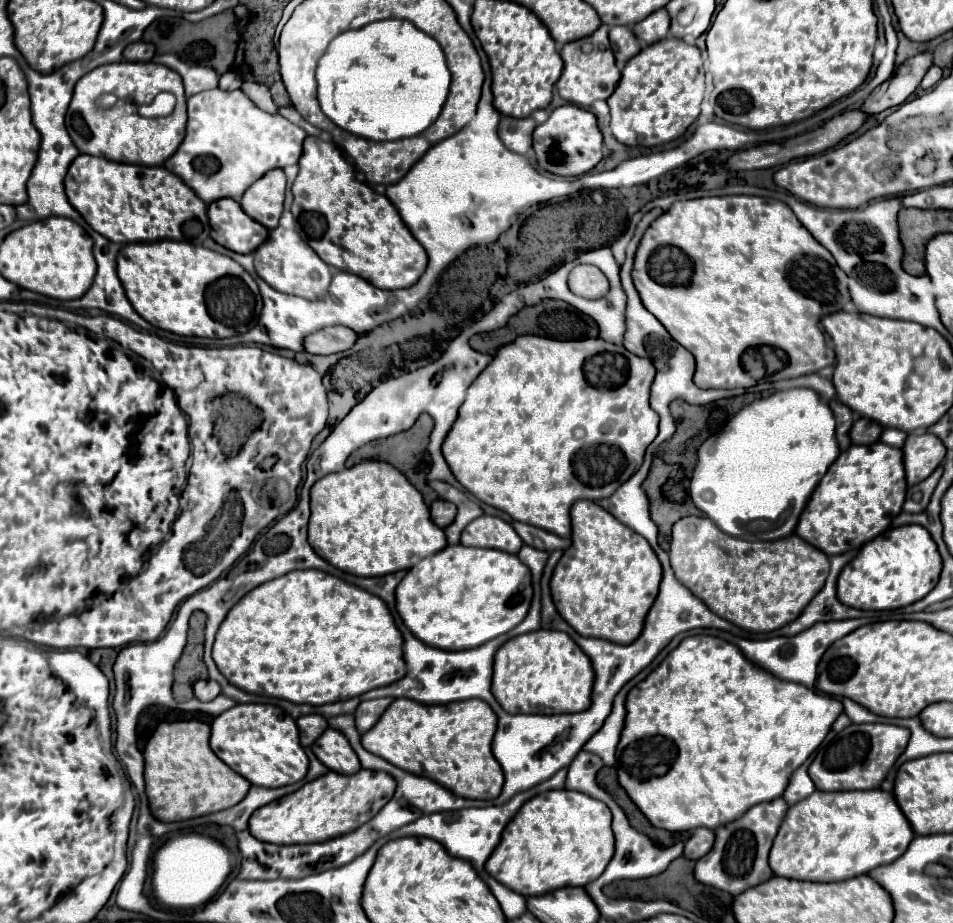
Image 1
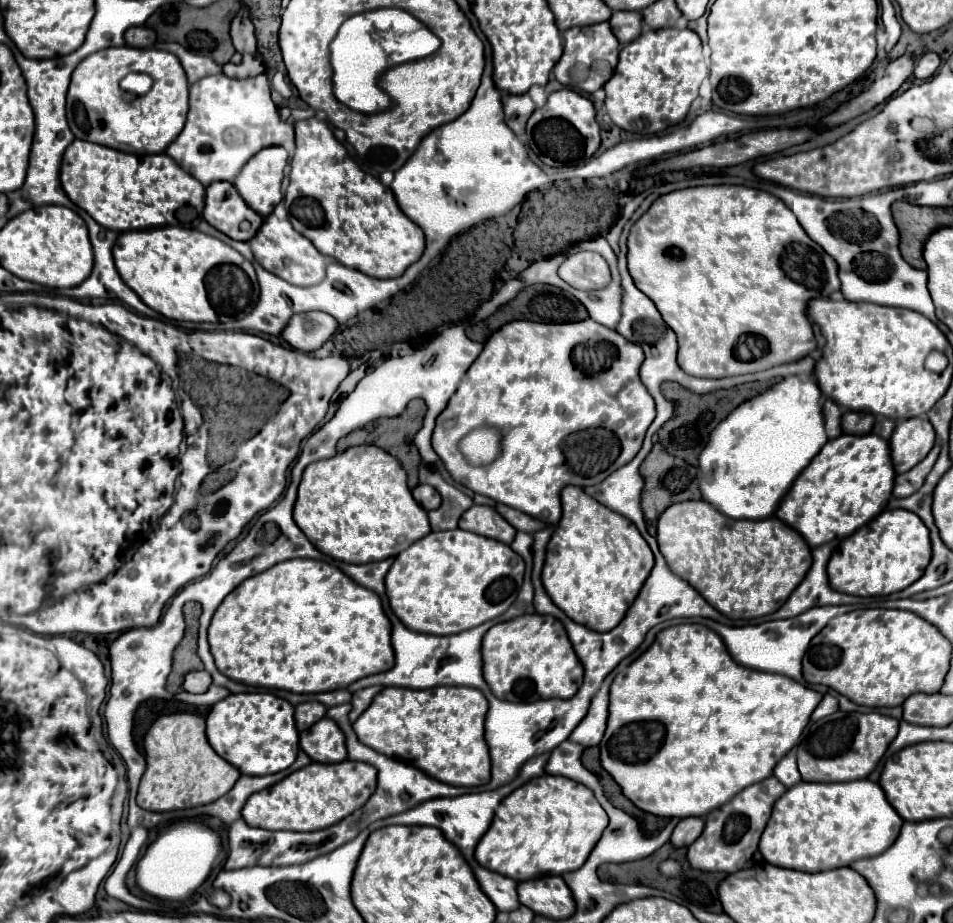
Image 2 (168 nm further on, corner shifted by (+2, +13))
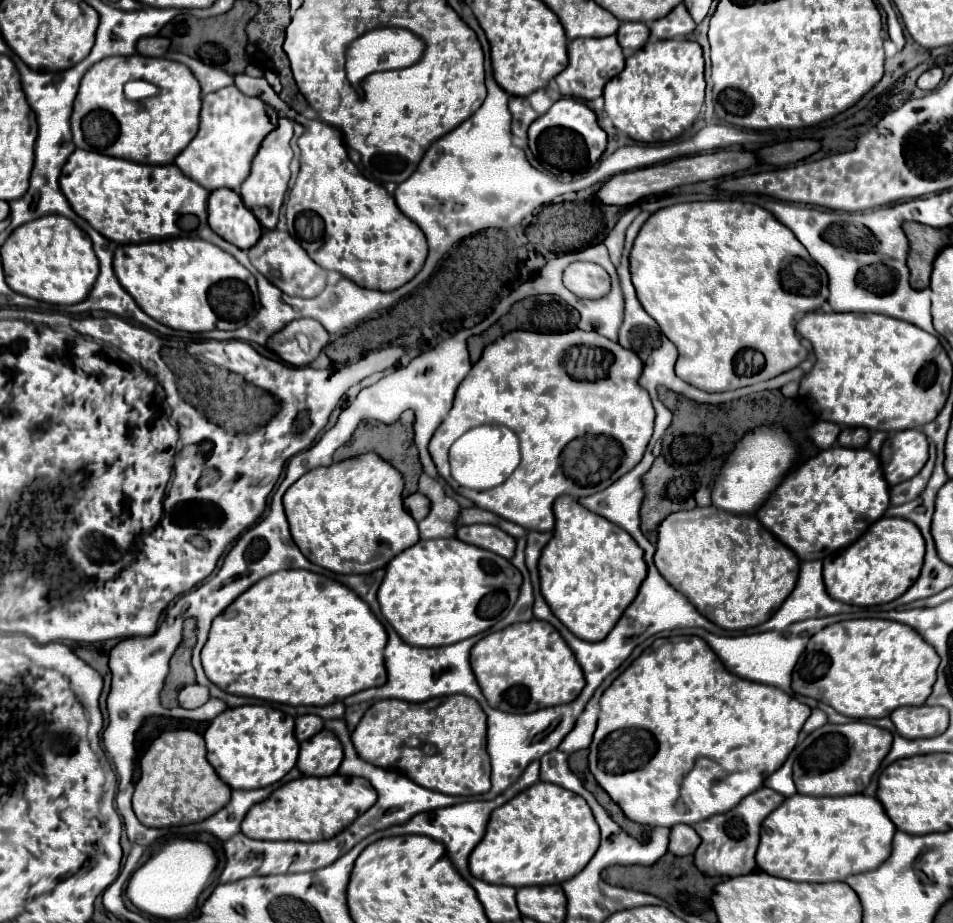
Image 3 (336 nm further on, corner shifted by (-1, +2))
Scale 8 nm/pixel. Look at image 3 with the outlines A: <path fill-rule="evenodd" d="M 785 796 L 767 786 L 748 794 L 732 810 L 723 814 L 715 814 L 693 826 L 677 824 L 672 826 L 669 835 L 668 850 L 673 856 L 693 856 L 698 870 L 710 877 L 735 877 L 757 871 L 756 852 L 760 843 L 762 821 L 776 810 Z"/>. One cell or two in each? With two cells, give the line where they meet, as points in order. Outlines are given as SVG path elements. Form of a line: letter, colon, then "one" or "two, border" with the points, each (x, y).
A: two, border (693, 826), (693, 829), (699, 835), (700, 842), (692, 855)

